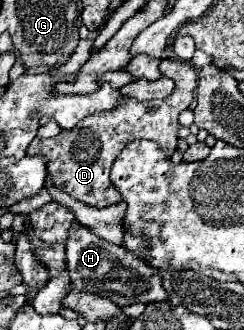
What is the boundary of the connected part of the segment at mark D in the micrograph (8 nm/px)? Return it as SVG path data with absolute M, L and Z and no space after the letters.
M166 58L160 62L160 72L172 78L176 84L176 90L168 98L160 102L140 102L132 96L124 96L124 106L120 106L120 110L108 110L108 114L90 114L84 118L84 122L80 122L80 126L72 130L60 130L58 136L48 140L34 138L26 150L26 156L48 158L48 172L54 186L68 192L72 198L94 208L118 204L120 194L116 194L116 188L110 182L110 168L116 160L116 154L120 154L128 142L146 138L156 142L166 156L172 156L180 128L178 114L190 106L198 86L198 72L190 62Z

